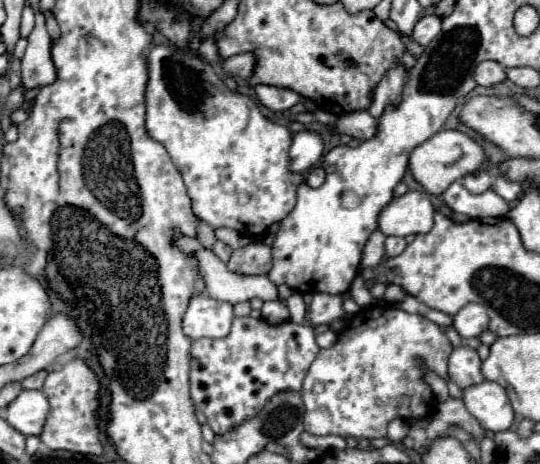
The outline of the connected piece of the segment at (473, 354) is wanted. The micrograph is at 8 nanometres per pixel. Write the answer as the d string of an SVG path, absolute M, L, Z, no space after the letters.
M457 347L449 357L449 377L461 387L467 389L471 385L479 385L485 381L481 375L481 359L475 349Z

